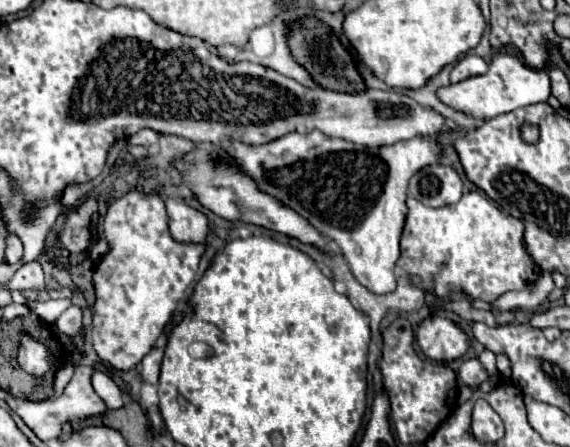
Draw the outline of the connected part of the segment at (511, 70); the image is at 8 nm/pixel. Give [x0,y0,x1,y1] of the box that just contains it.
[438,50,550,118]

